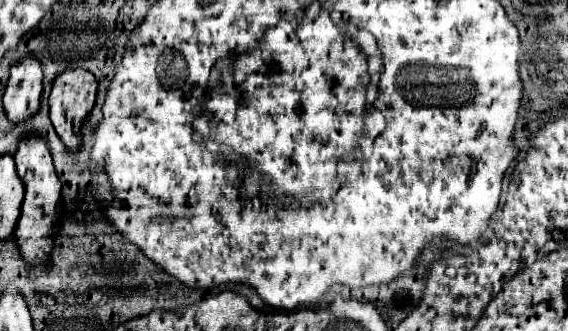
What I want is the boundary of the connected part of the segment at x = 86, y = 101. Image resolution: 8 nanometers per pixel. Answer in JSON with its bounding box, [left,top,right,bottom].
[49,67,97,153]

